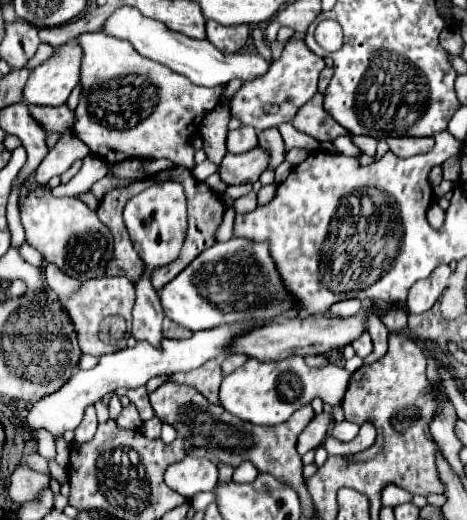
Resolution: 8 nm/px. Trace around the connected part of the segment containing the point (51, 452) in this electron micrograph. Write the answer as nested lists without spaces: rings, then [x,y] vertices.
[[[41,429],[38,433],[38,452],[46,460],[54,459],[56,446],[54,437],[46,430]]]

